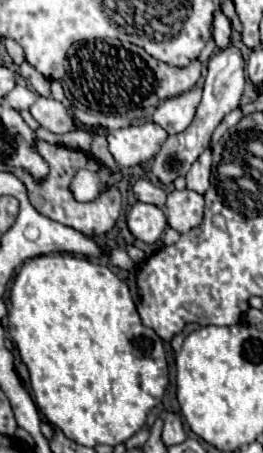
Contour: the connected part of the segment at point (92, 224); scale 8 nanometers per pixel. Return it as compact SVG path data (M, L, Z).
M38 140L36 142L36 150L40 150L40 156L50 164L50 176L48 176L48 182L42 182L40 186L36 186L32 182L32 178L28 178L28 174L22 174L22 182L28 190L28 198L30 198L30 204L46 218L50 220L56 220L64 226L70 226L86 236L102 236L106 234L108 230L112 230L114 222L118 220L120 216L120 208L122 208L122 194L120 194L120 188L118 186L110 186L106 188L104 192L100 192L100 196L92 202L78 202L70 190L70 182L74 178L74 174L78 170L90 170L90 172L100 172L100 164L86 152L78 152L78 150L72 150L72 148L64 148L64 146L54 146L54 144L48 144L48 142L42 142Z

